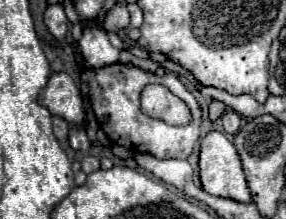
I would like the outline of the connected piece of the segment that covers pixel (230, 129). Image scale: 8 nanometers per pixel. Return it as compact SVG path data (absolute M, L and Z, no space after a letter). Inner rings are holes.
M228 110L228 112L224 112L224 114L222 114L222 122L224 122L224 130L226 130L226 134L230 134L230 136L232 136L232 134L236 134L236 132L238 132L242 118L240 118L240 114L238 114L238 112Z

